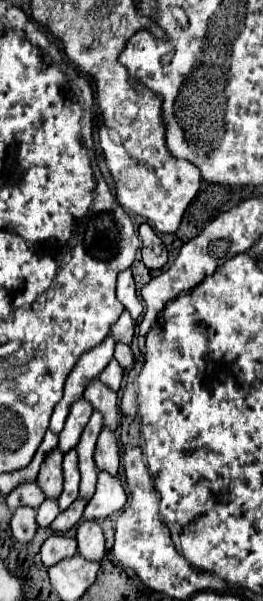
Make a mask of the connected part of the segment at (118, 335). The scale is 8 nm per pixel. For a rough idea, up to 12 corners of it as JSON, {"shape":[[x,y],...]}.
{"shape":[[122,312],[112,328],[116,342],[130,344],[134,320],[130,312]]}

